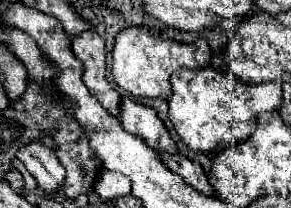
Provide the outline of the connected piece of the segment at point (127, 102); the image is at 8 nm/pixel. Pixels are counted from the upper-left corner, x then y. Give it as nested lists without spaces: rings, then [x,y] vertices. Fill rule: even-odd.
[[[123,97],[119,121],[121,121],[121,125],[127,133],[141,137],[145,141],[145,145],[151,147],[153,151],[167,153],[167,155],[177,155],[177,145],[169,137],[165,125],[157,117],[155,109]]]

